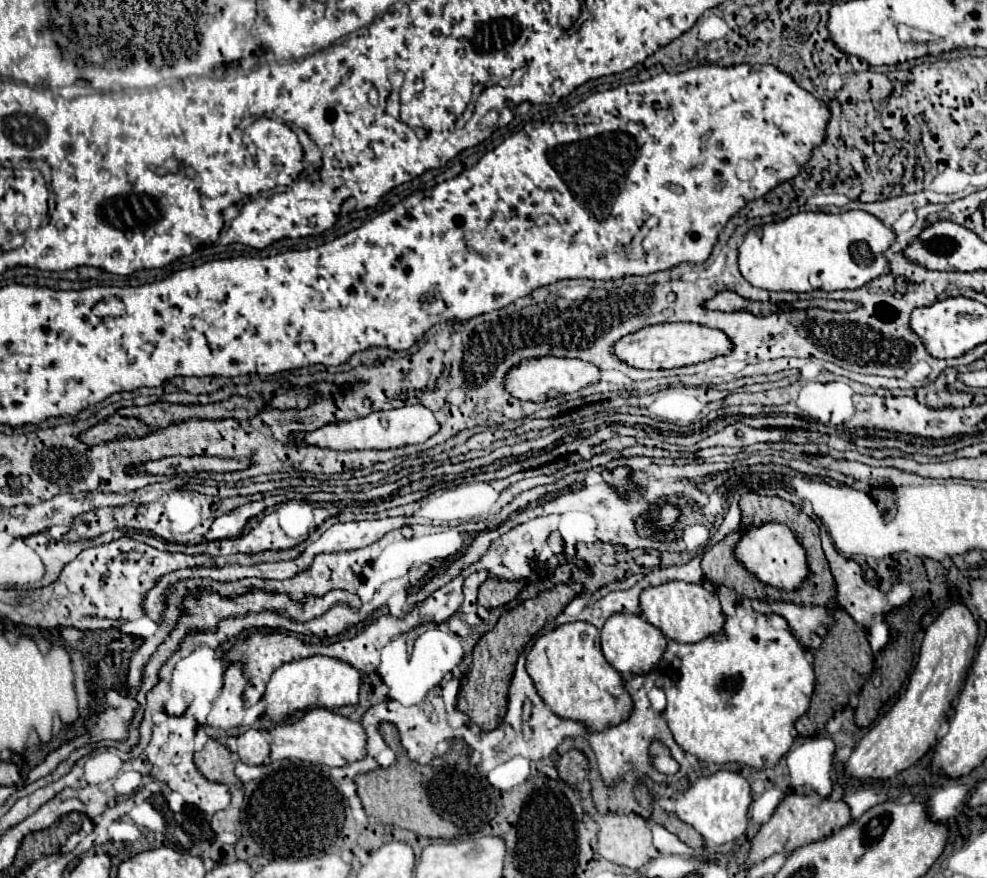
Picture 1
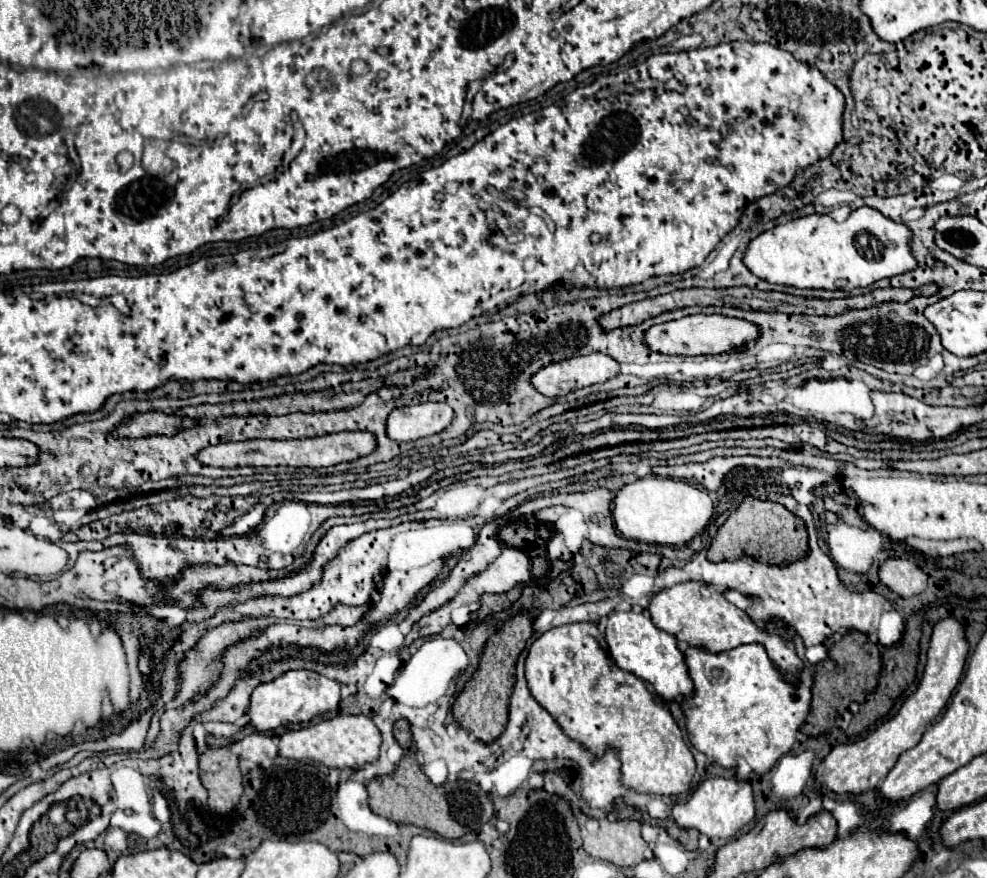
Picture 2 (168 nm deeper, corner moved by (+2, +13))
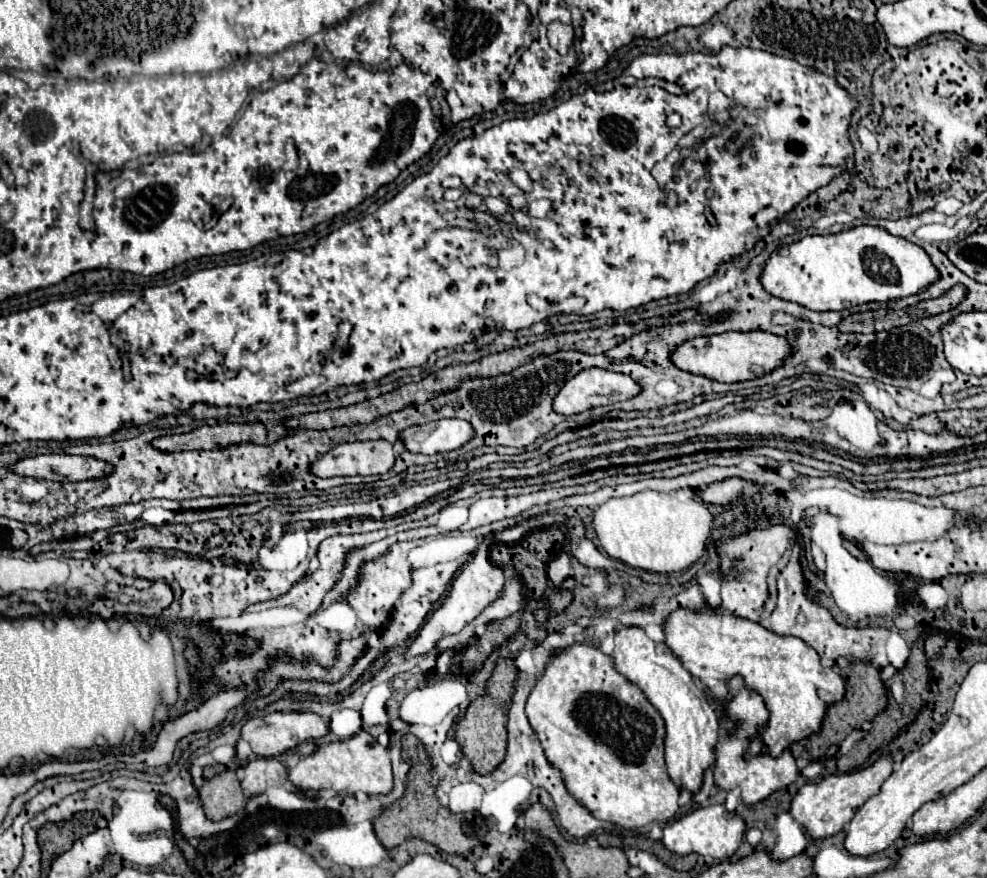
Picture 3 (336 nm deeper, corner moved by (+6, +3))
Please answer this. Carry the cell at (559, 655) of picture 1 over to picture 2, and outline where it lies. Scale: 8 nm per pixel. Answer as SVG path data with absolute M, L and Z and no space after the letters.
M592 623L562 625L546 631L534 641L526 659L526 681L532 697L542 705L560 729L578 745L582 745L594 757L602 757L608 749L618 753L622 763L620 781L624 787L644 795L682 795L688 793L692 777L696 773L694 757L684 741L680 727L670 711L656 703L656 697L648 685L636 675L622 671L610 657L604 635Z

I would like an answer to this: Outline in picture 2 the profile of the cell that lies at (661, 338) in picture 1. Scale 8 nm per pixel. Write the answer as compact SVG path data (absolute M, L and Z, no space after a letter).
M688 315L678 321L654 325L646 331L644 341L650 349L666 355L720 355L730 353L730 349L740 349L750 341L756 341L760 337L760 327L744 321L744 319L732 319L724 315Z

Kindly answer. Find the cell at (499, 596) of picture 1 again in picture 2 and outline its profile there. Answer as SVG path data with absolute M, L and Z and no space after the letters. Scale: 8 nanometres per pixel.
M516 587L508 593L502 593L502 595L484 595L480 611L478 611L478 621L484 621L488 615L492 615L496 611L504 611L504 609L512 607L520 599L520 595L522 595L520 587Z

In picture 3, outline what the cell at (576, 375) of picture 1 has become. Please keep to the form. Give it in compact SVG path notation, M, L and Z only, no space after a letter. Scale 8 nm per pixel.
M592 367L592 369L584 369L580 373L576 373L570 381L564 383L564 387L554 397L554 411L560 415L582 413L582 411L592 409L592 407L610 405L616 401L626 401L626 399L634 397L638 391L640 391L640 387L628 375L614 373L614 371L600 369L600 367Z

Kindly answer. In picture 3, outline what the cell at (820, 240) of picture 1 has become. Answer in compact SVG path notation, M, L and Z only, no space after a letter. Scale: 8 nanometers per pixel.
M858 225L836 235L808 235L776 249L764 263L762 287L812 311L842 311L868 301L890 301L924 291L938 279L926 251L880 227Z

